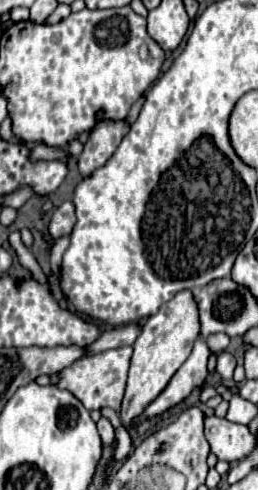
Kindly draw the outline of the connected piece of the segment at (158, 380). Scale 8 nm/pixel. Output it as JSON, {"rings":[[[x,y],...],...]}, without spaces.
{"rings":[[[189,290],[177,292],[157,314],[153,314],[145,326],[141,336],[133,344],[133,358],[127,378],[125,396],[119,410],[119,420],[129,434],[135,432],[135,420],[145,412],[145,408],[167,388],[173,374],[181,368],[187,356],[193,350],[193,342],[199,338],[199,322],[197,322],[197,304]]]}

